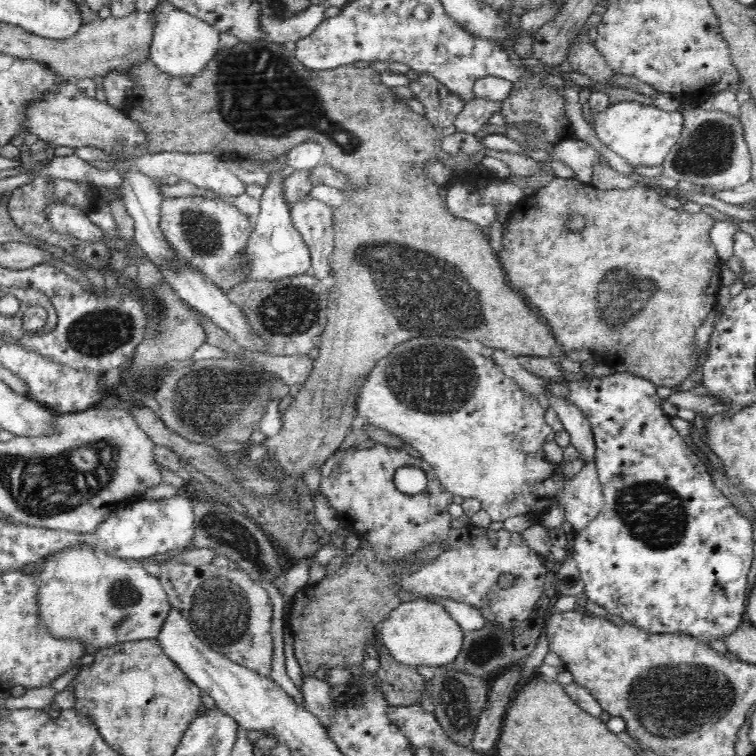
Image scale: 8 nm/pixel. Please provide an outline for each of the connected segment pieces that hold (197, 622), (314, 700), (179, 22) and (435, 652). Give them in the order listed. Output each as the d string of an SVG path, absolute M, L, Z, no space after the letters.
M168 558L162 563L160 570L161 573L158 579L164 587L164 590L167 592L170 604L174 608L178 609L185 619L188 619L190 627L192 627L192 630L202 639L204 644L207 644L216 652L221 652L226 656L226 658L229 658L238 664L246 665L248 668L253 668L256 672L260 672L264 676L270 676L270 670L272 670L272 650L274 648L274 644L272 643L272 634L270 633L270 630L272 630L270 627L272 626L272 618L274 618L274 616L272 616L272 603L270 603L266 590L262 588L260 583L256 583L250 579L248 573L244 571L244 567L239 569L230 569L228 566L217 567L214 564L197 567L194 565L183 565L174 558Z
M302 672L302 700L310 713L316 714L320 723L326 728L330 722L330 684L315 677L314 674Z
M159 3L156 9L160 9L161 14L157 16L156 32L149 48L149 58L160 71L172 77L200 74L220 48L220 32L206 21L168 3Z
M418 598L401 602L381 621L381 637L391 655L402 664L437 668L450 664L463 647L465 632L461 625L441 604L433 600Z

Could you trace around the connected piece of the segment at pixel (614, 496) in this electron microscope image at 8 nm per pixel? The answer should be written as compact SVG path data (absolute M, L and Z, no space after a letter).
M617 372L612 376L603 378L583 379L571 381L568 384L546 384L545 394L554 395L556 399L566 399L566 402L578 407L582 414L590 421L596 441L596 466L599 482L602 483L605 498L604 508L601 514L588 523L586 528L571 536L570 550L572 559L576 561L580 577L584 581L584 592L587 599L594 604L606 608L610 614L616 614L624 618L628 624L640 628L640 630L654 633L655 635L690 635L699 643L708 643L710 640L727 639L743 620L746 620L746 580L752 564L754 554L754 539L752 539L752 522L744 518L733 506L732 502L720 493L714 485L706 466L700 457L688 447L676 427L671 423L671 416L662 410L662 399L658 397L656 388L658 386L650 380L626 373Z

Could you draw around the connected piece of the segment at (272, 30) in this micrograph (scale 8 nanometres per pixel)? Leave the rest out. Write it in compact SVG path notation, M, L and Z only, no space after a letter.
M318 4L310 5L304 10L298 11L290 18L270 18L260 14L258 25L263 32L264 39L278 44L284 42L298 42L308 36L317 28L318 24L324 20L324 10Z

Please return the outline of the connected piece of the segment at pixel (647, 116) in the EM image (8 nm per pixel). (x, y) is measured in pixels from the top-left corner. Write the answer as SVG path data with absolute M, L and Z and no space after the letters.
M621 101L610 104L603 112L592 116L590 125L597 138L610 150L635 166L661 166L669 150L682 132L682 112L668 112L655 104L644 105L638 101Z

